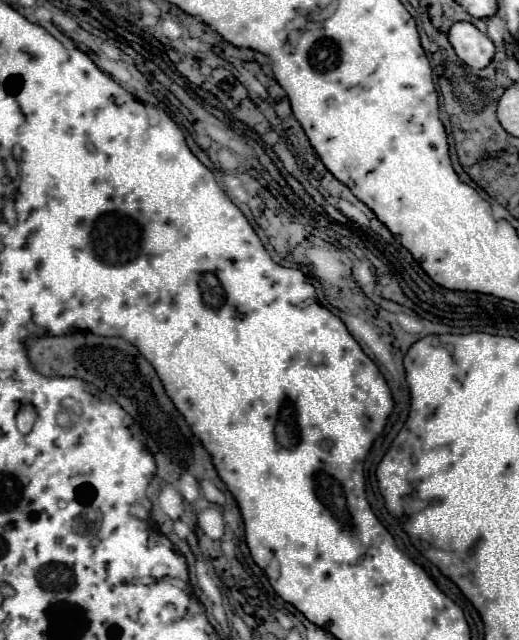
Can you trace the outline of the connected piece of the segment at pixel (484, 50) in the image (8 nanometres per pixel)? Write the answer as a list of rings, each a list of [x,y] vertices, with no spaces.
[[[455,22],[449,30],[449,42],[457,58],[471,68],[485,68],[495,54],[493,42],[471,22]]]

